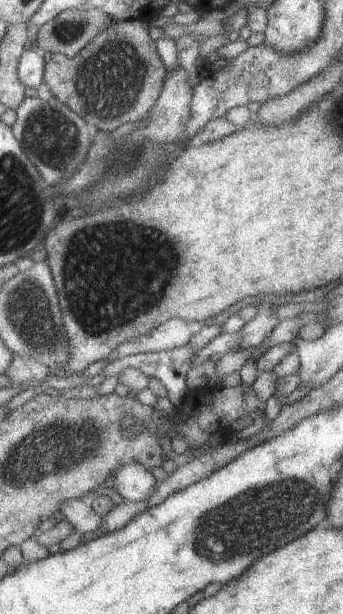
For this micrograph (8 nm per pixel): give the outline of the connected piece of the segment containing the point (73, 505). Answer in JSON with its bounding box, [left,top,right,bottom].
[60,498,103,534]

